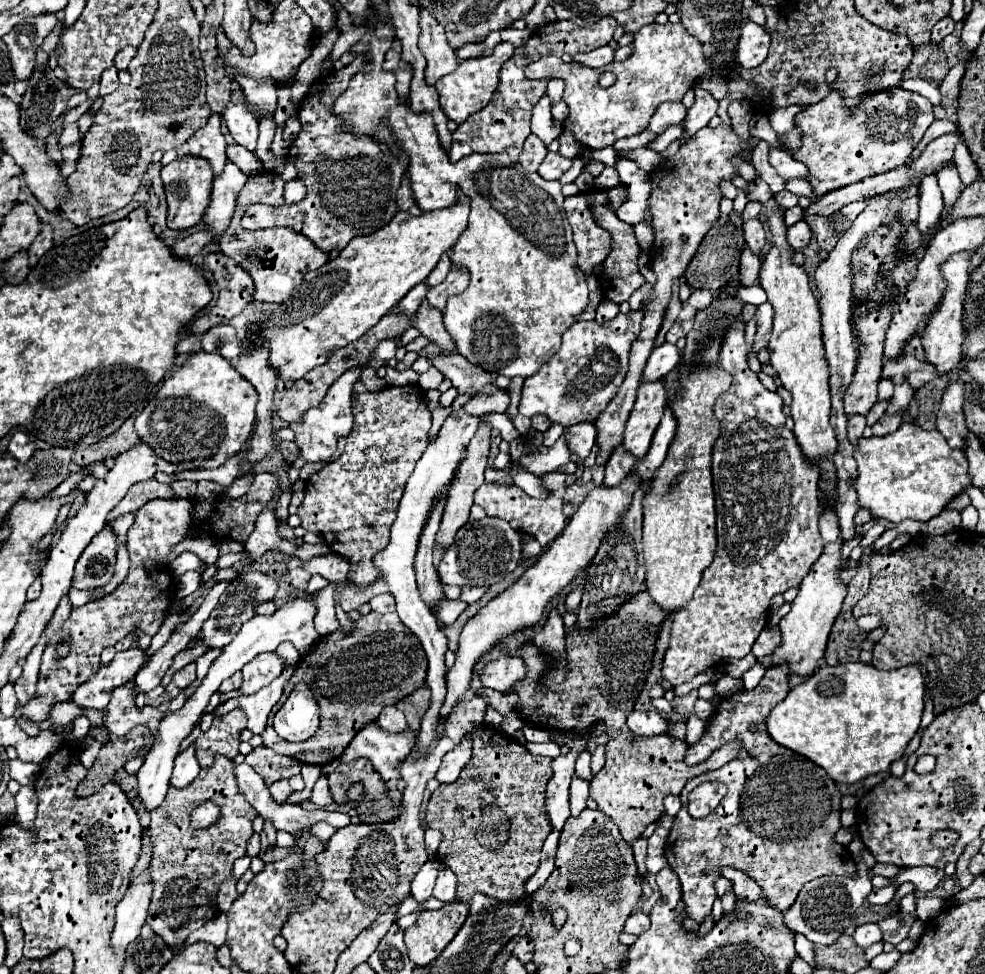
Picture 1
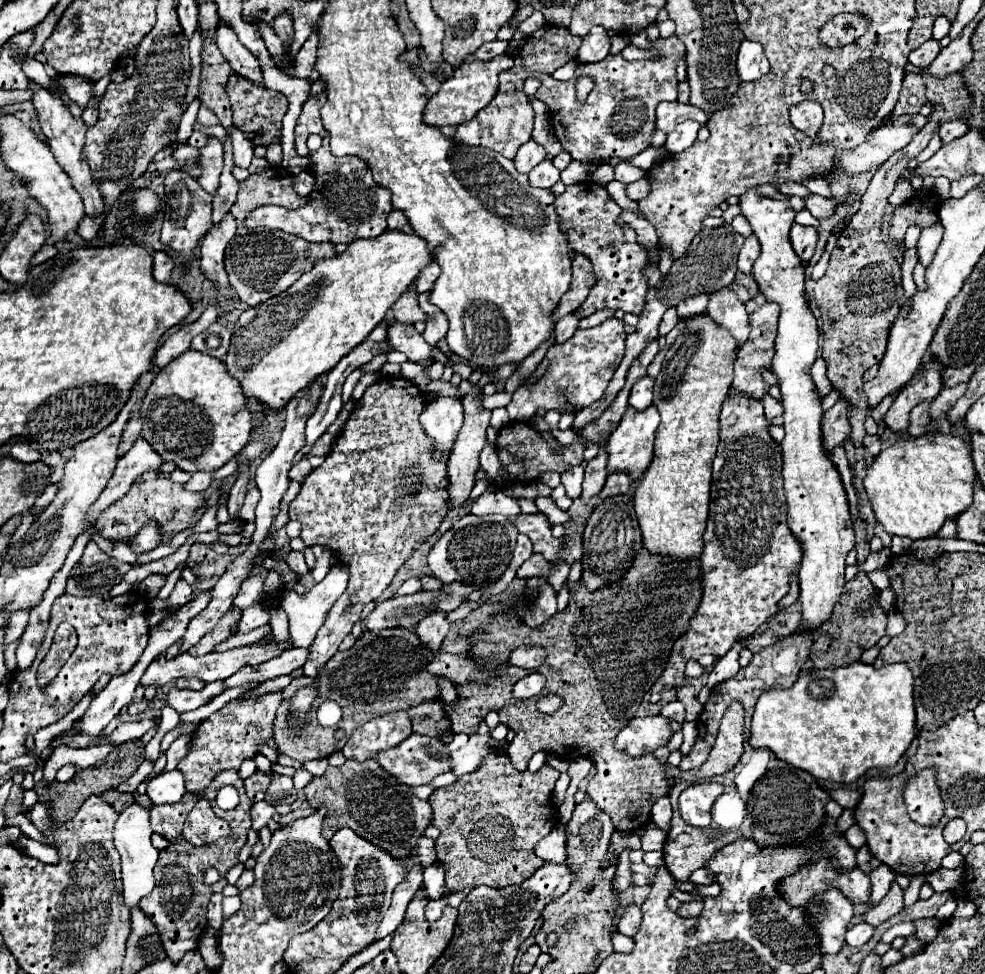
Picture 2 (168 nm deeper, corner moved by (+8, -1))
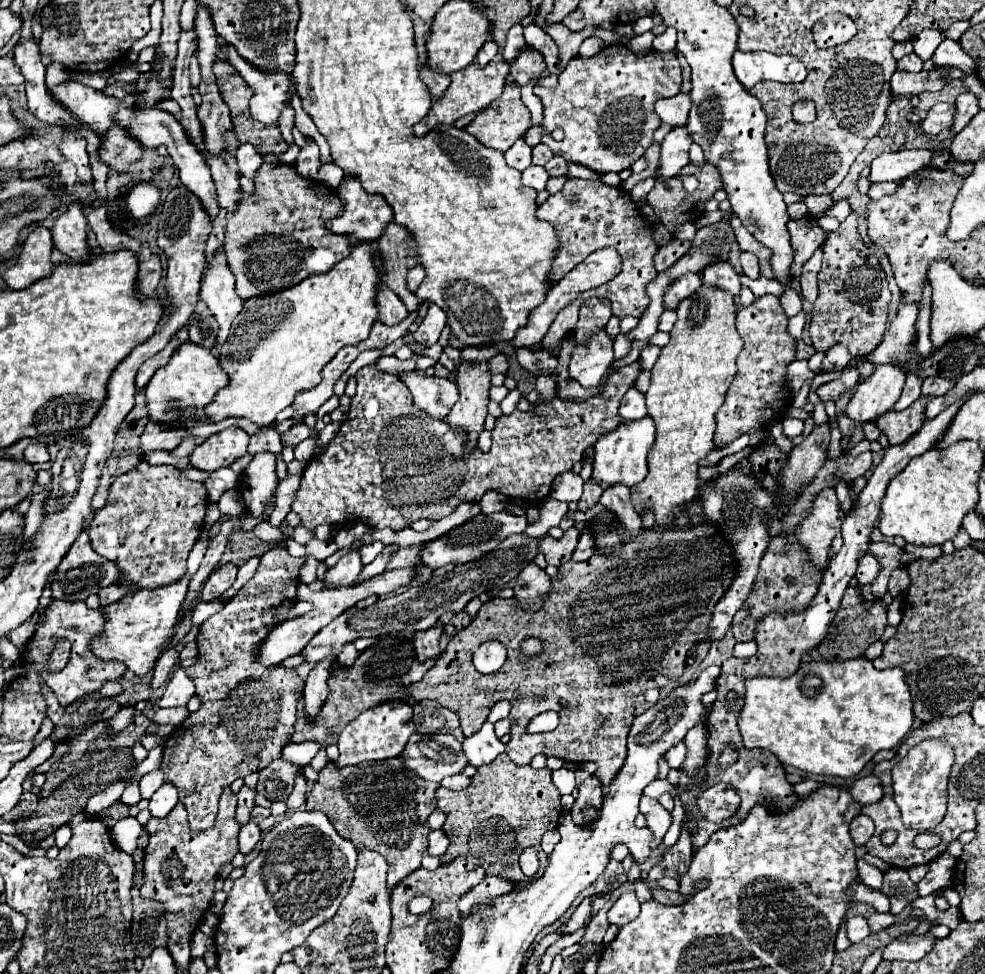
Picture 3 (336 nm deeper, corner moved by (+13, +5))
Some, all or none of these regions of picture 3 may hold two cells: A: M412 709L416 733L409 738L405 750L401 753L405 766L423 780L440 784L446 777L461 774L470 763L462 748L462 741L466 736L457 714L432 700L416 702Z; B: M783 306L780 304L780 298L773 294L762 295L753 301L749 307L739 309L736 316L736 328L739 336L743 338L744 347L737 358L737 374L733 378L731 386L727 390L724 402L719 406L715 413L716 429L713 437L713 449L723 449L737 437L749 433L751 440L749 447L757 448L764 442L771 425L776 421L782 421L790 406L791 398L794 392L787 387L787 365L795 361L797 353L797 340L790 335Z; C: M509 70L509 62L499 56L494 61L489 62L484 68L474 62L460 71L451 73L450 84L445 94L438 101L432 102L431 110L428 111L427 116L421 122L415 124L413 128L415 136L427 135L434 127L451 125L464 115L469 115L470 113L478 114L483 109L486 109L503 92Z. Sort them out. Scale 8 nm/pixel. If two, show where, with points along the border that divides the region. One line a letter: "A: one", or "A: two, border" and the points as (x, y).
A: two, border (416, 732), (418, 731), (423, 734), (449, 733), (461, 742)
B: one
C: one

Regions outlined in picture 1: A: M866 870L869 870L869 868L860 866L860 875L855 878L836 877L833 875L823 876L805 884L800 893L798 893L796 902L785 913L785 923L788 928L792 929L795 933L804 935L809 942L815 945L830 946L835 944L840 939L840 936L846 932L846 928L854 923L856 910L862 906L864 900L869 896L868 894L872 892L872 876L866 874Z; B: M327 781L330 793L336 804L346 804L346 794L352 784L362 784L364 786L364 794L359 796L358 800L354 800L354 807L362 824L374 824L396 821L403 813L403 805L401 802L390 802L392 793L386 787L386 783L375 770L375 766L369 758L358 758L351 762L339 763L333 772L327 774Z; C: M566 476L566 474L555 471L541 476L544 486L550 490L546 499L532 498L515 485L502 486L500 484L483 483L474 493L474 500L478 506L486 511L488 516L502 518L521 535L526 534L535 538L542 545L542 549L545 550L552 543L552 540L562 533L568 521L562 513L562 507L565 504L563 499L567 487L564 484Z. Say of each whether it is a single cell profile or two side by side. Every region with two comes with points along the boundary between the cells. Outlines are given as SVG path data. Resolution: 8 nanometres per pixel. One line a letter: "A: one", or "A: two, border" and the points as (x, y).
A: one
B: one
C: one

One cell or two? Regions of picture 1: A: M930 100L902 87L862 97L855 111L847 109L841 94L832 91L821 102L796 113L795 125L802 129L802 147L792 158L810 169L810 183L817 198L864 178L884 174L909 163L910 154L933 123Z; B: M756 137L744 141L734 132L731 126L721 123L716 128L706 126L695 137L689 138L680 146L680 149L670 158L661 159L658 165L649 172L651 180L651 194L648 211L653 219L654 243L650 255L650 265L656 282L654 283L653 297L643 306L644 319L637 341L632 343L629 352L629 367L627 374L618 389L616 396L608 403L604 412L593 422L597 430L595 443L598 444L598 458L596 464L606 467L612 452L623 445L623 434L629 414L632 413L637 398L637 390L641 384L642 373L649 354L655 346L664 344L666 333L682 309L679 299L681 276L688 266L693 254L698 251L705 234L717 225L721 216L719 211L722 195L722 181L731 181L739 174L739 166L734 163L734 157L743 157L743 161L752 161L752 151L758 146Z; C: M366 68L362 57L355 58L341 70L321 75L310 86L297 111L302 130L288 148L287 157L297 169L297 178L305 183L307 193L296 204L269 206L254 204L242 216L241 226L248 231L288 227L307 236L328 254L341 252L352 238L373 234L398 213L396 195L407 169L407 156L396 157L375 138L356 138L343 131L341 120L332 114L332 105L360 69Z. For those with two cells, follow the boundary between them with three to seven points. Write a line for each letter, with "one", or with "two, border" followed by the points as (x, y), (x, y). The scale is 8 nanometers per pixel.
A: one
B: two, border (680, 279), (676, 278), (671, 283), (671, 294), (664, 307), (655, 345)
C: one

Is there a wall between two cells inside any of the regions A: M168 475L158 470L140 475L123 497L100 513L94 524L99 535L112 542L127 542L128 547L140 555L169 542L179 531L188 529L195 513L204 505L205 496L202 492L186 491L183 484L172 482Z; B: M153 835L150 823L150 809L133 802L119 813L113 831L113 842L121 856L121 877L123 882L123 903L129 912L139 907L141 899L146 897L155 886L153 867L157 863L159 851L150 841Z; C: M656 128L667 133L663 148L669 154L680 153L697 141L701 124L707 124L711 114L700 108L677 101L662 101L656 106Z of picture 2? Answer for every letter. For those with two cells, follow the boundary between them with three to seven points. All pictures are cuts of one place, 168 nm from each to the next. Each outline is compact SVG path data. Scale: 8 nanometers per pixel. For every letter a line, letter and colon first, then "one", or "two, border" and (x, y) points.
A: two, border (127, 542), (149, 520), (154, 520), (160, 525), (160, 538), (164, 542)
B: one
C: two, border (701, 123), (696, 120), (686, 119), (667, 133)

